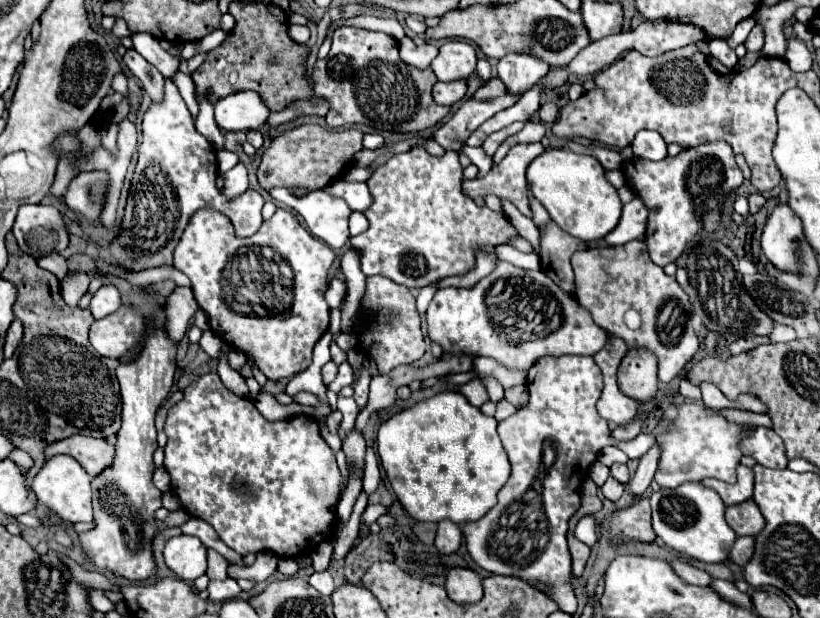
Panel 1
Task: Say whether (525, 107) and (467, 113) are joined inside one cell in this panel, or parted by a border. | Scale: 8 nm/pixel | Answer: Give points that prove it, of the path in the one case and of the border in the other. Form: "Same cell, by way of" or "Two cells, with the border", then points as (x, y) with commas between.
Two cells, with the border (466, 145), (466, 140), (468, 140), (476, 128), (479, 128), (486, 120), (492, 118), (494, 114), (513, 106), (516, 100)

